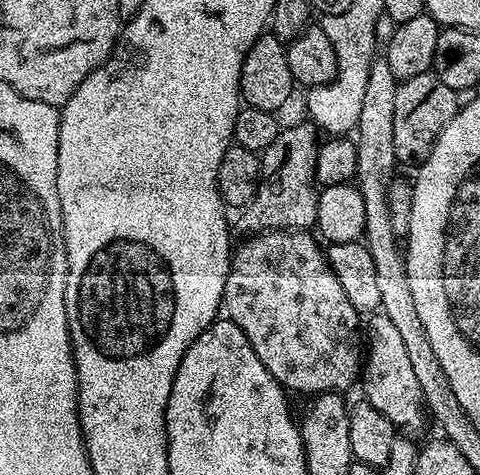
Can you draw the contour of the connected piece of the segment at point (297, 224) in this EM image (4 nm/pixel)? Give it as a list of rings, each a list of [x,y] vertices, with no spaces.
[[[304,124],[282,128],[260,154],[261,180],[255,195],[240,214],[242,234],[263,233],[267,229],[309,231],[316,226],[319,189],[315,184],[315,159],[319,133],[312,124]]]

